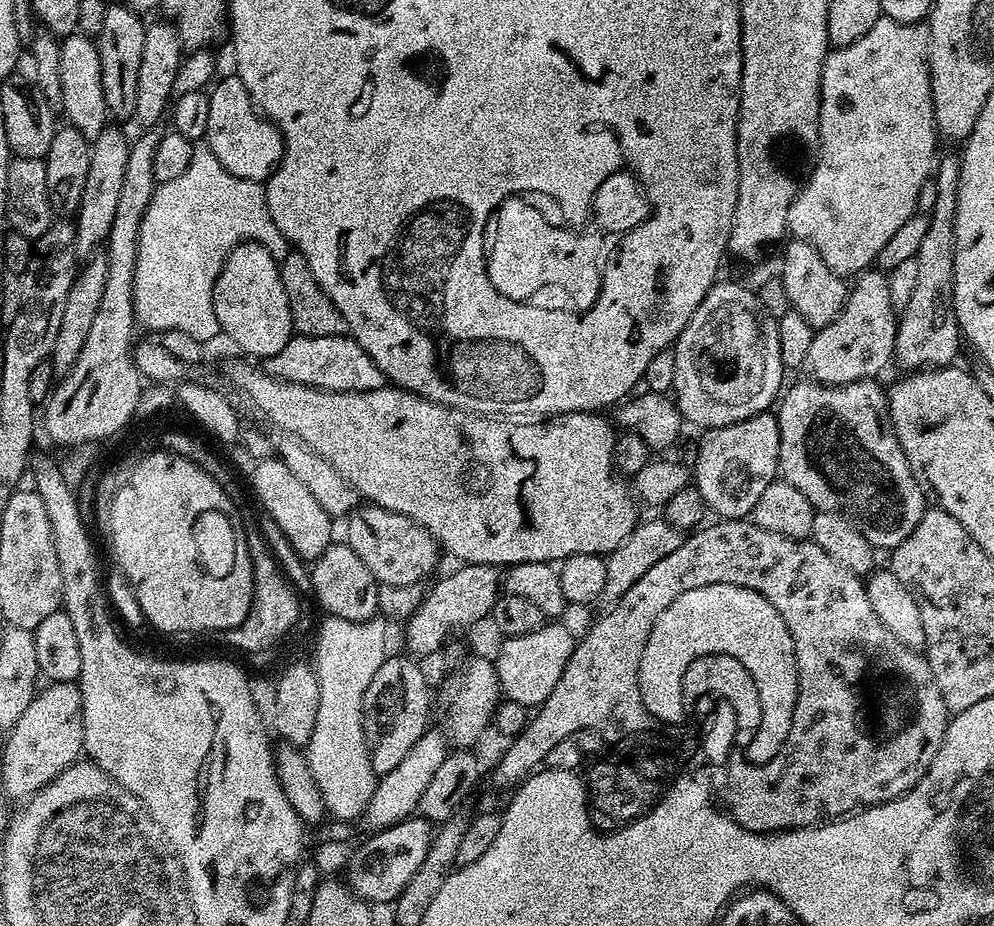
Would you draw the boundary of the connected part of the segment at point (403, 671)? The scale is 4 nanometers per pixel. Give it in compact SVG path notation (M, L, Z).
M389 655L383 662L382 666L378 666L378 674L374 674L374 678L370 678L370 686L366 686L366 694L362 698L362 710L360 711L360 729L364 732L364 741L368 747L368 757L370 758L370 766L376 771L377 777L385 776L390 770L394 770L394 766L398 766L398 762L402 762L402 758L406 758L406 754L410 754L410 746L414 746L414 742L422 736L424 732L429 731L428 724L428 680L424 677L424 672L419 668L417 661L411 655L404 656Z

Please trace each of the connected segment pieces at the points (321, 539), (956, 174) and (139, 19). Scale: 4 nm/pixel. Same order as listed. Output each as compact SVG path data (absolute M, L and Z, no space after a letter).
M278 458L261 460L252 472L252 488L260 499L262 507L268 511L276 528L288 539L288 544L307 562L315 562L334 542L332 536L333 517L322 510L322 506L310 494L310 490Z
M948 152L939 157L934 165L934 179L938 186L938 198L934 198L926 234L922 246L918 246L916 265L918 275L914 282L914 291L910 294L910 302L899 309L896 322L896 354L895 363L901 364L904 370L931 370L933 368L947 368L952 360L960 352L962 345L962 333L960 323L954 310L954 250L956 239L954 238L954 218L958 210L958 186L960 185L960 161L961 157Z
M112 2L109 3L108 9L106 10L106 18L102 21L102 30L94 38L96 41L96 49L98 50L98 62L102 62L102 94L106 98L106 106L108 107L109 113L113 117L116 116L120 120L124 120L133 115L136 111L136 91L138 90L138 70L142 67L142 45L146 43L146 20L141 13L137 12L134 8L128 8L123 2Z

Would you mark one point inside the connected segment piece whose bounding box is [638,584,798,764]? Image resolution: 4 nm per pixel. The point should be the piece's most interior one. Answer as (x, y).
(722, 618)

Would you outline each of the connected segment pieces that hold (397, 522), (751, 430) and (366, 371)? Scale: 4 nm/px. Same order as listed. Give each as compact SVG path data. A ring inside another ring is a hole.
M364 502L348 513L346 523L348 523L344 528L345 534L348 535L345 536L346 543L352 547L354 554L358 554L358 558L362 558L362 562L366 562L366 570L370 570L370 574L374 574L376 583L379 585L390 587L419 585L435 570L436 563L439 562L440 556L442 557L442 549L430 534L430 530L418 526L418 522L414 522L394 510L386 510L377 504Z
M760 413L740 423L707 429L700 453L694 464L694 486L702 494L705 505L717 512L717 517L738 520L751 517L754 502L762 490L777 479L780 466L780 427L773 413Z
M348 334L330 338L293 335L286 346L278 350L278 354L263 361L262 367L278 380L321 388L327 392L369 392L386 384L386 378L382 370L378 370L374 358L370 358L370 354L366 354L366 350L362 350L362 346L358 346L358 342Z

